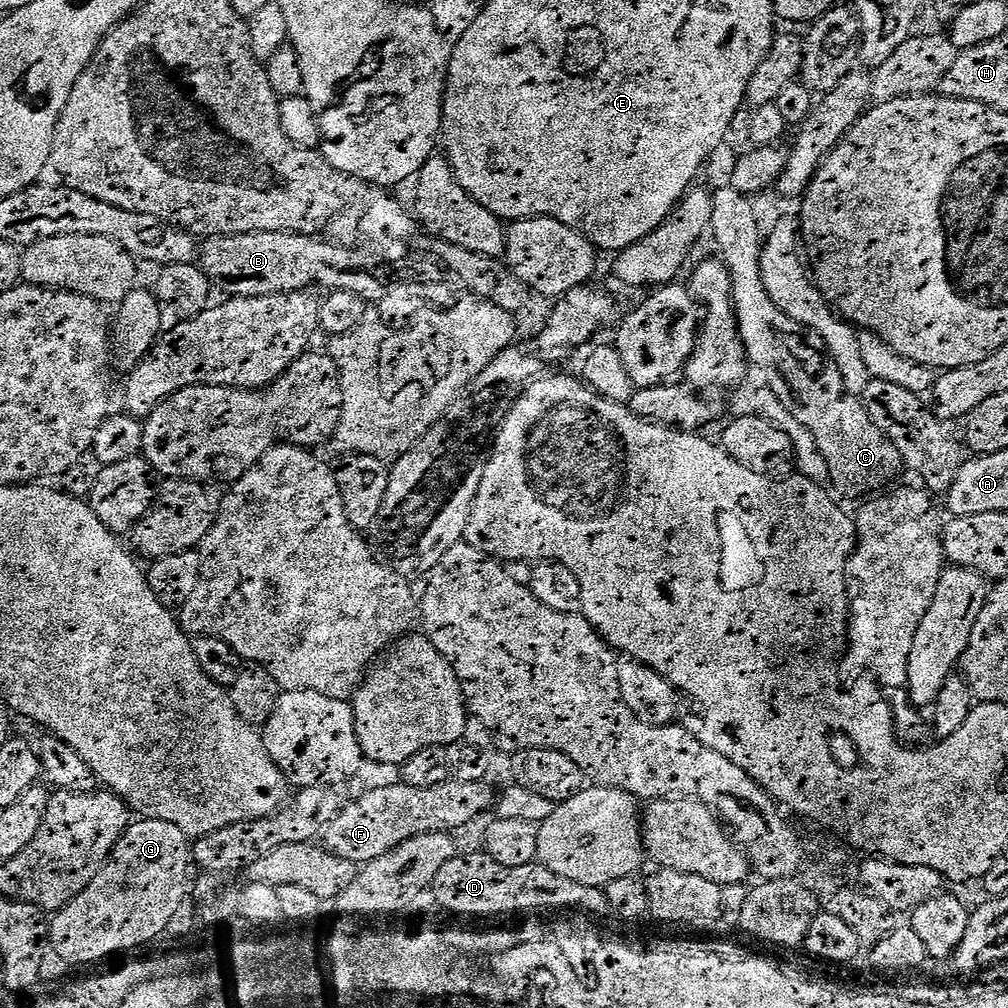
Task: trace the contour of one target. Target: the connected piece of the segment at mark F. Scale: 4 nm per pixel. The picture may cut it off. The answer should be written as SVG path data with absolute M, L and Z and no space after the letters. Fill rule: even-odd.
M450 778L436 786L415 787L393 782L372 788L357 800L349 799L343 810L327 824L322 833L323 847L338 854L338 858L346 858L346 862L363 866L415 836L435 832L459 833L459 828L474 823L487 812L489 815L488 783L487 779L458 782Z

